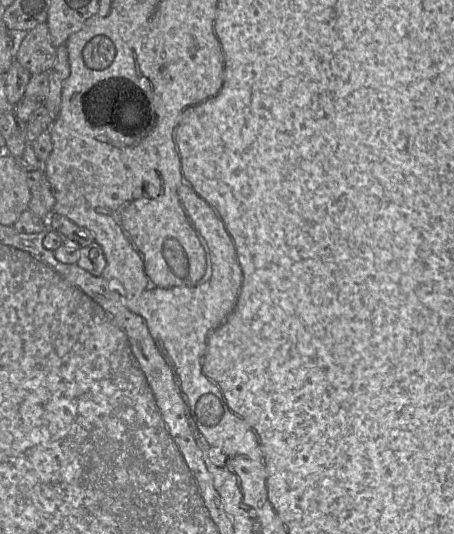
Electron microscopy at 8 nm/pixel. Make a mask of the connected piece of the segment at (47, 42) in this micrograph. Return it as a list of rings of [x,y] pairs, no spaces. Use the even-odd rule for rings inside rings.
[[[47,22],[38,24],[27,32],[15,60],[32,75],[50,72],[57,57]]]

